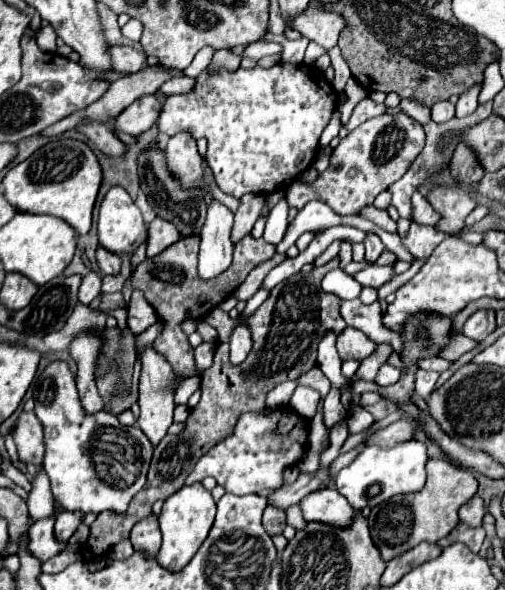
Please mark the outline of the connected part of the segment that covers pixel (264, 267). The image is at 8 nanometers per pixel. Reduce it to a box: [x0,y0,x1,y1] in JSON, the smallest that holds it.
[234,254,286,302]

